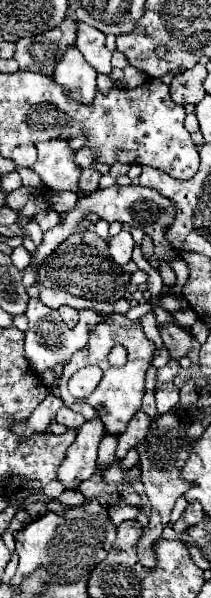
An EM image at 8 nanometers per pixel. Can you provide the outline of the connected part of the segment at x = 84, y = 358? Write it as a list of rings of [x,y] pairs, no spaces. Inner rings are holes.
[[[106,313],[106,319],[96,323],[94,329],[90,331],[90,341],[88,341],[88,347],[86,351],[80,351],[72,357],[72,363],[65,365],[60,377],[60,397],[64,399],[64,407],[70,407],[72,403],[90,403],[92,407],[104,407],[106,411],[106,417],[102,417],[104,425],[106,425],[106,431],[112,433],[112,435],[118,435],[126,429],[128,421],[132,419],[132,415],[136,411],[140,411],[142,407],[142,397],[144,397],[144,375],[146,375],[146,369],[150,367],[150,361],[152,361],[152,351],[154,351],[154,343],[146,337],[146,333],[142,331],[142,325],[140,321],[130,321],[126,315],[122,313]],[[116,345],[124,345],[128,349],[128,363],[124,367],[110,367],[108,361],[106,361],[106,355],[108,351]],[[87,365],[98,365],[102,371],[104,371],[104,377],[100,381],[100,385],[92,391],[90,397],[86,399],[76,399],[68,393],[68,381],[73,373],[86,367]]]

